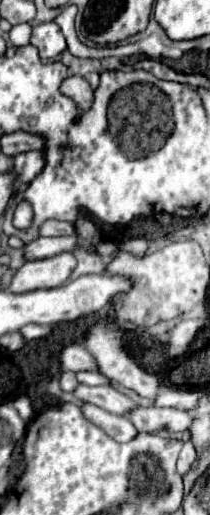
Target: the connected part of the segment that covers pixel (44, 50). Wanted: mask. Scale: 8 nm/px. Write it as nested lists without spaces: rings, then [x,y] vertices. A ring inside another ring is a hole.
[[[53,21],[39,23],[39,25],[33,27],[31,45],[35,45],[39,49],[39,57],[43,61],[53,59],[53,57],[57,57],[59,53],[63,53],[67,49],[65,35],[61,33],[57,23],[53,23]]]

